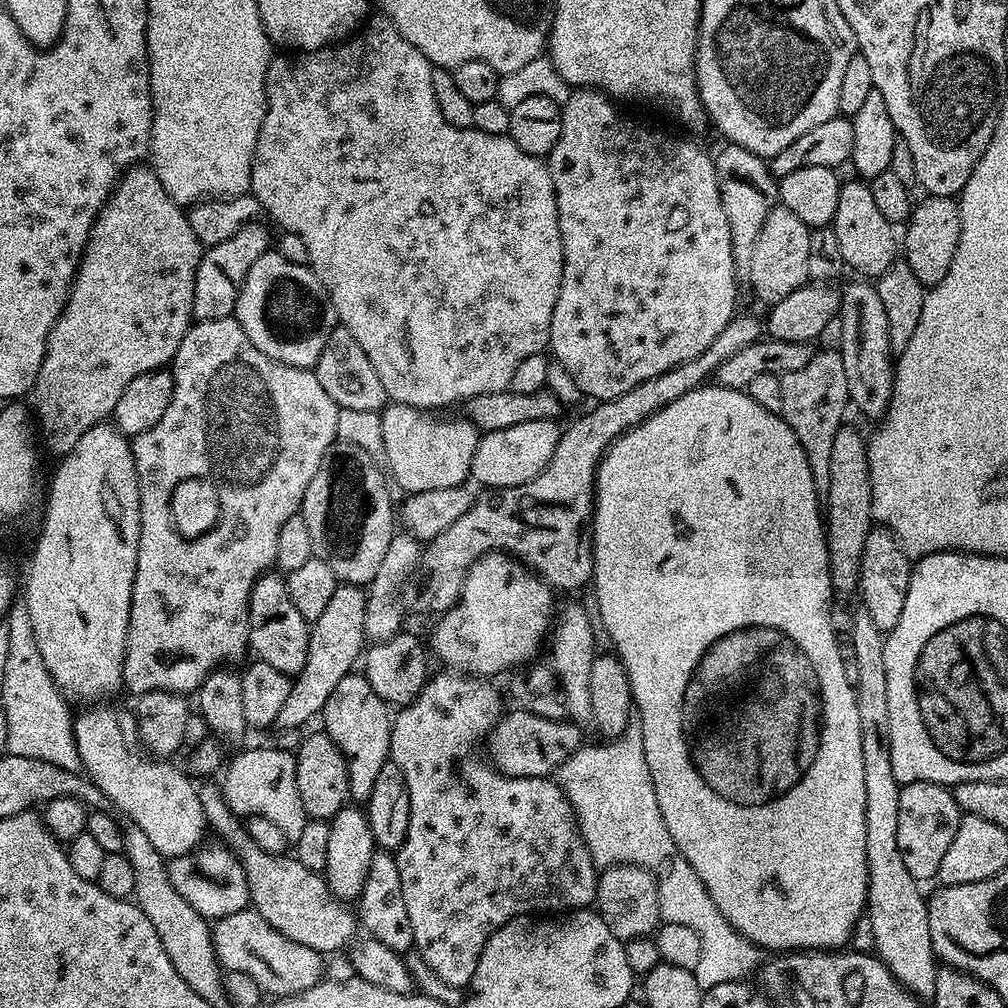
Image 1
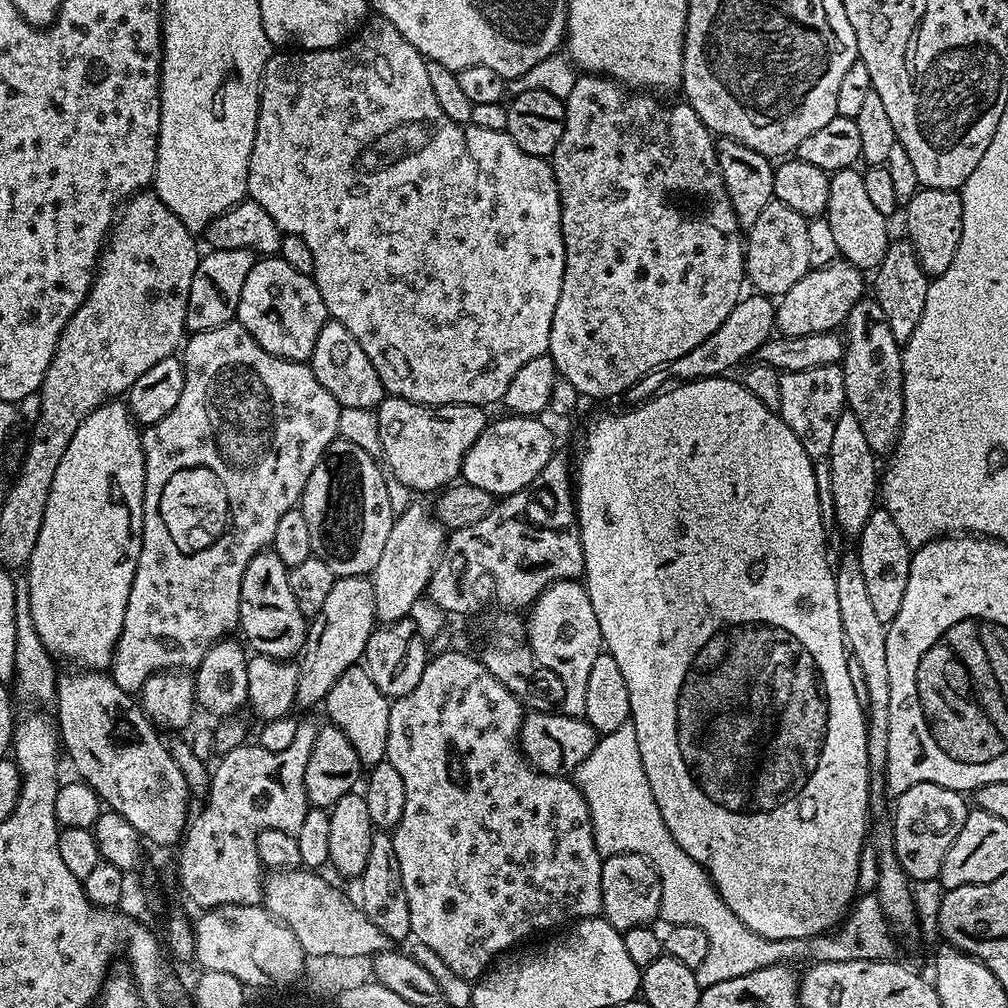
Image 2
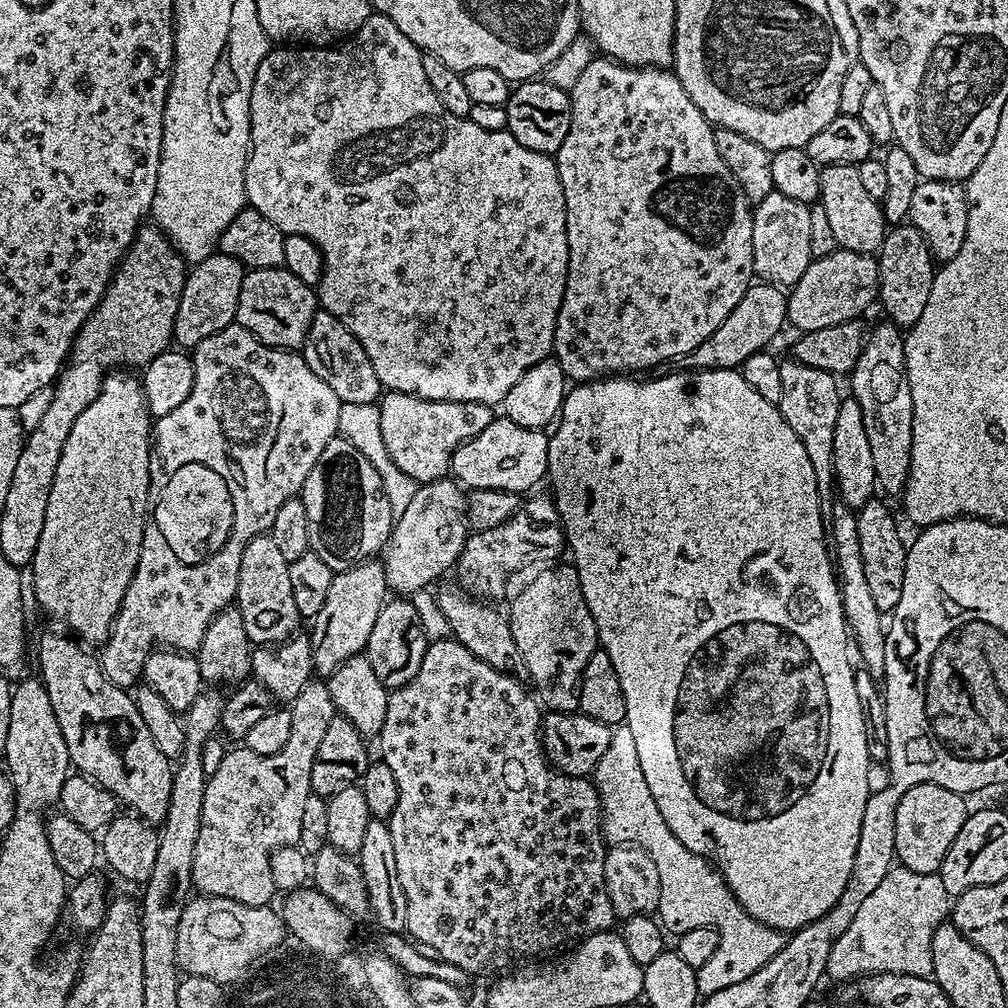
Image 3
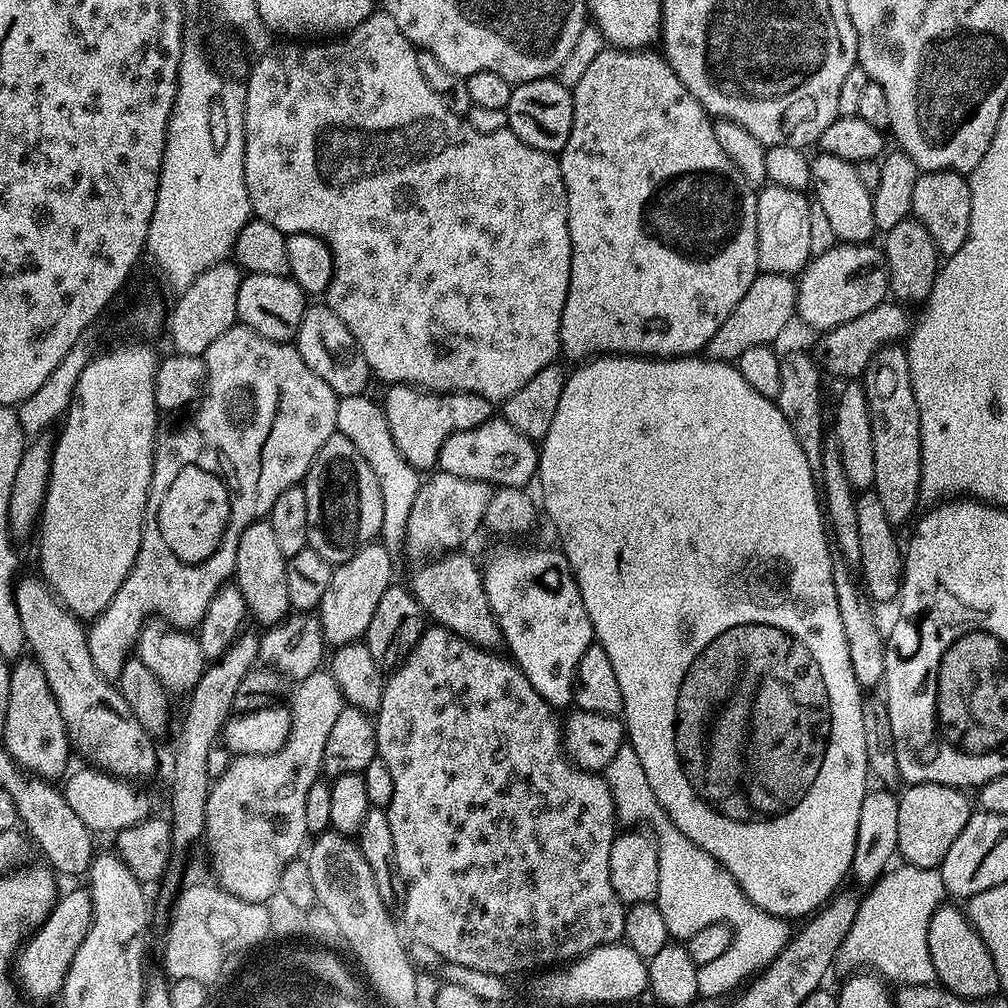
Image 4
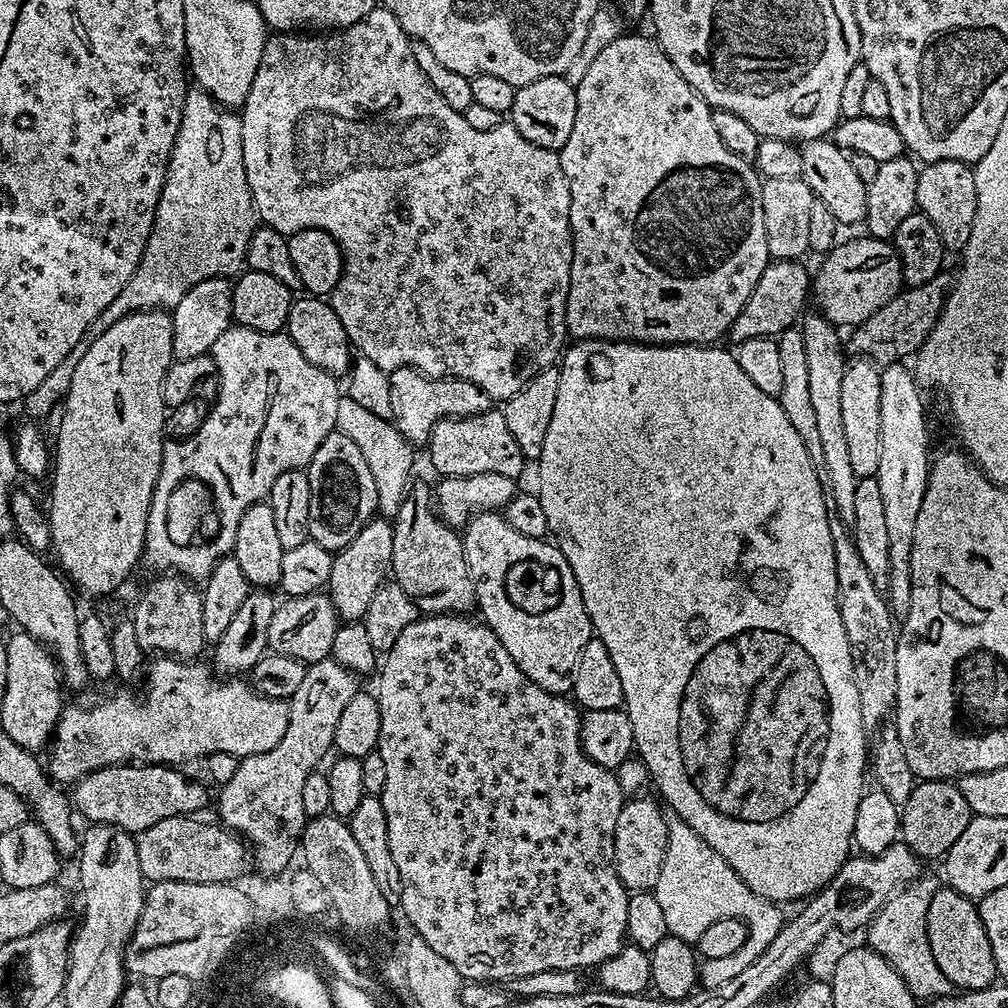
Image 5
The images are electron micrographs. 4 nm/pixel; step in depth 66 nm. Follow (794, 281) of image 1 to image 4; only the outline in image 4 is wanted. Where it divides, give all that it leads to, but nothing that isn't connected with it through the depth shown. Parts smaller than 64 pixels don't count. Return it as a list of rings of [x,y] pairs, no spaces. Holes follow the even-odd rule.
[[[768,184],[759,189],[756,197],[758,210],[758,262],[760,272],[795,277],[803,272],[810,254],[809,197],[798,190],[786,190],[786,186]]]

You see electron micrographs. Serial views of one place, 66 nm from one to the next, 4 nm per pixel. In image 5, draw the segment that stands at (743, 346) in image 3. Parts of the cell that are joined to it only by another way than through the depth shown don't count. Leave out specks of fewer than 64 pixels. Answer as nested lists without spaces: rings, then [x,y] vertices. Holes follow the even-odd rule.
[[[772,260],[769,263],[762,278],[758,278],[758,286],[754,286],[754,294],[750,294],[746,306],[742,306],[742,314],[734,318],[730,329],[733,345],[750,338],[779,337],[801,319],[804,303],[810,300],[810,272],[802,265],[800,260]]]

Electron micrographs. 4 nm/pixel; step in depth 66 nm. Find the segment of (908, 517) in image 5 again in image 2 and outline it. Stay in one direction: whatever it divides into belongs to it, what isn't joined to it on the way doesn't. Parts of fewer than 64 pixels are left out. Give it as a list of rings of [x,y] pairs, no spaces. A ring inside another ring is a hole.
[[[865,298],[854,302],[846,321],[846,339],[844,341],[844,381],[846,382],[847,411],[858,418],[862,431],[866,434],[866,442],[870,442],[870,450],[877,454],[891,453],[900,439],[900,427],[904,421],[904,358],[902,346],[894,338],[890,330],[890,322],[886,322],[886,314],[882,314],[882,306],[878,306],[875,298]]]

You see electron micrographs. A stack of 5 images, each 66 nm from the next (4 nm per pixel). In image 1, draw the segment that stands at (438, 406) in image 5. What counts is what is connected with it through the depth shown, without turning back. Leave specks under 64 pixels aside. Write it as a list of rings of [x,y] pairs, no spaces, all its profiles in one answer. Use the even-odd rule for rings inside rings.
[[[389,403],[379,413],[382,426],[382,446],[386,450],[386,472],[391,483],[401,488],[401,493],[411,494],[422,490],[442,490],[445,486],[464,484],[472,475],[472,459],[482,432],[471,420],[435,420],[427,411],[405,404]]]

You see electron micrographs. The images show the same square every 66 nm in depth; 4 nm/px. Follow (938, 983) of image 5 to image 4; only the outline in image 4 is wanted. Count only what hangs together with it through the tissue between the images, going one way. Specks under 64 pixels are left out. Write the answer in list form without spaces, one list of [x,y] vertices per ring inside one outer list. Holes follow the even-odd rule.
[[[905,864],[897,866],[899,867],[893,867],[884,873],[875,884],[871,885],[867,891],[869,893],[863,895],[852,928],[844,936],[839,950],[836,951],[832,968],[841,975],[840,977],[847,977],[859,970],[871,970],[882,975],[889,983],[901,987],[933,984],[937,981],[929,950],[929,924],[930,918],[947,899],[945,883],[942,882],[939,869]]]

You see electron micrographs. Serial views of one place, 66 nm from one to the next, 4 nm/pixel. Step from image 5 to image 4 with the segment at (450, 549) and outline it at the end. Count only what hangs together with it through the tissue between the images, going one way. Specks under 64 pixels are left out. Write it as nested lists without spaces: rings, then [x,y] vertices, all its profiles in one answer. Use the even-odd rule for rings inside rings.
[[[453,550],[447,554],[437,555],[435,558],[429,559],[416,573],[412,576],[412,584],[410,583],[410,591],[415,596],[421,609],[429,617],[433,616],[435,623],[441,628],[449,628],[454,634],[458,634],[462,638],[466,638],[472,644],[477,644],[479,648],[496,650],[501,647],[502,637],[500,627],[496,621],[496,615],[492,613],[490,602],[486,598],[486,590],[484,589],[484,577],[481,569],[476,568],[476,564],[468,556],[463,556],[463,551]]]

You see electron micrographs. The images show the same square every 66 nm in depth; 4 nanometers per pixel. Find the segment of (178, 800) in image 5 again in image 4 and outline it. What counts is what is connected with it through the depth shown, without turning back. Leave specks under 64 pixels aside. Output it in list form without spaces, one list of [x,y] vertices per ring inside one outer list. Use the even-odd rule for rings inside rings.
[[[87,766],[69,771],[62,784],[62,791],[66,802],[70,802],[74,814],[93,834],[109,832],[115,834],[126,830],[126,826],[134,826],[138,822],[149,819],[152,812],[152,796],[148,792],[139,792],[137,785],[130,780],[123,780],[120,776],[111,776],[95,766]]]

